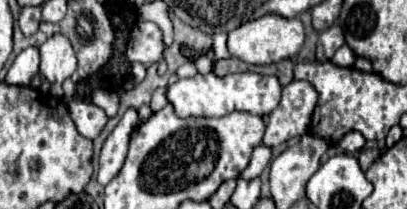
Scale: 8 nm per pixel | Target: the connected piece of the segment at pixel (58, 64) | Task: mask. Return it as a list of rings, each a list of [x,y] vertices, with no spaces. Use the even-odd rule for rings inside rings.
[[[54,33],[54,37],[48,37],[40,47],[40,59],[40,73],[52,83],[50,93],[62,97],[62,81],[70,77],[77,68],[77,57],[70,39],[62,37],[62,33]]]

